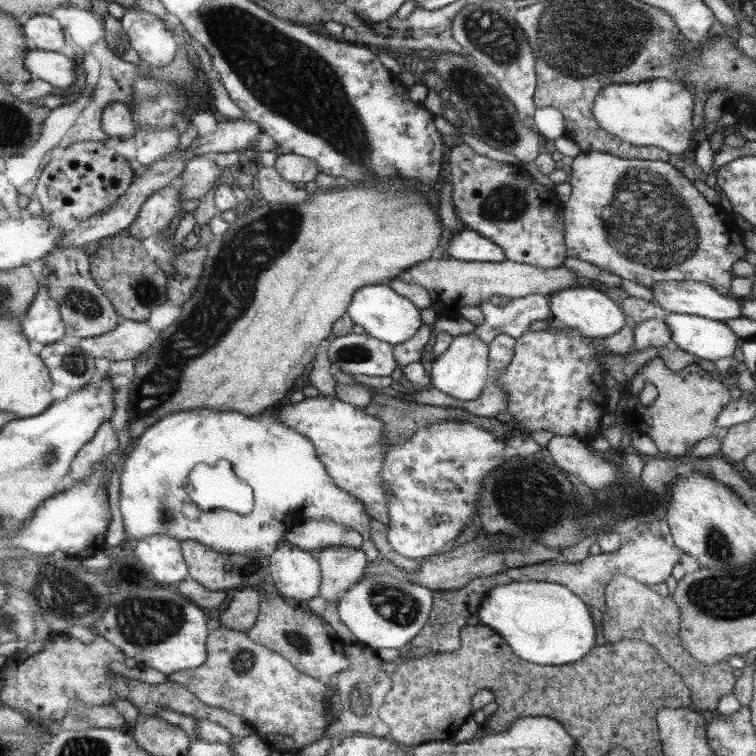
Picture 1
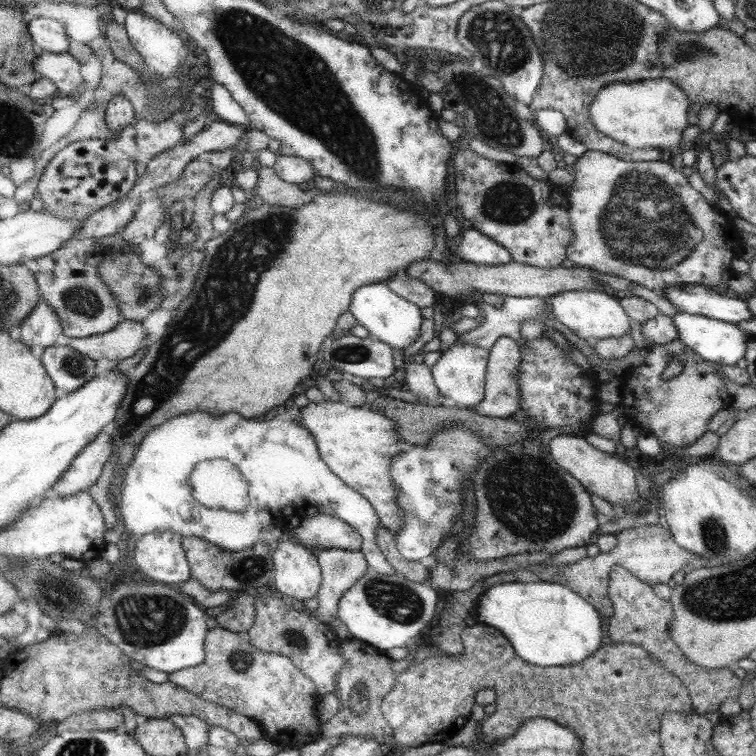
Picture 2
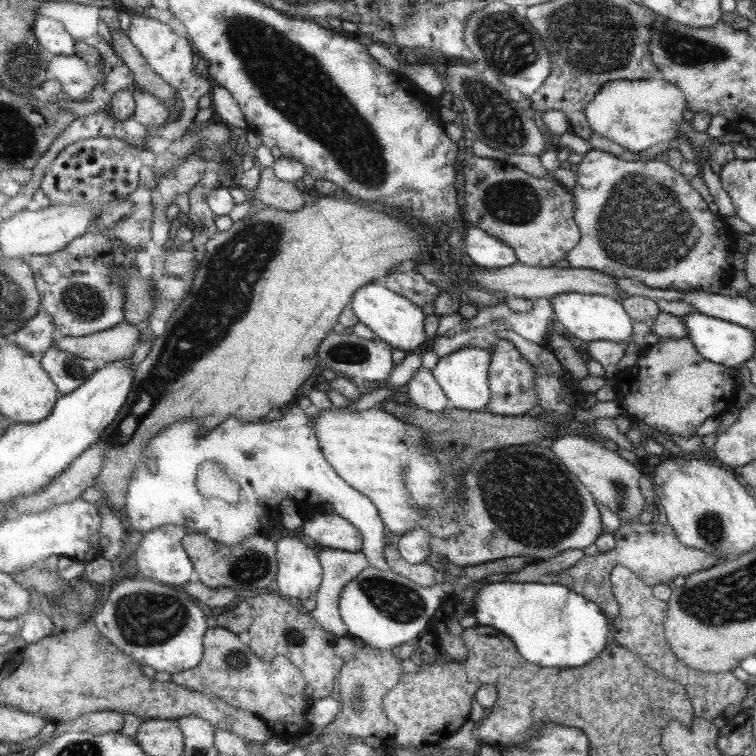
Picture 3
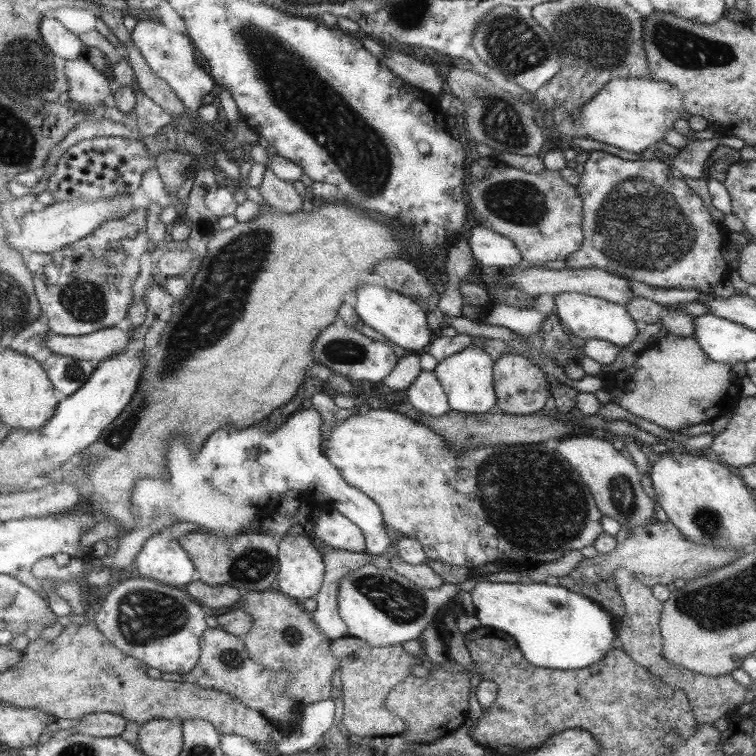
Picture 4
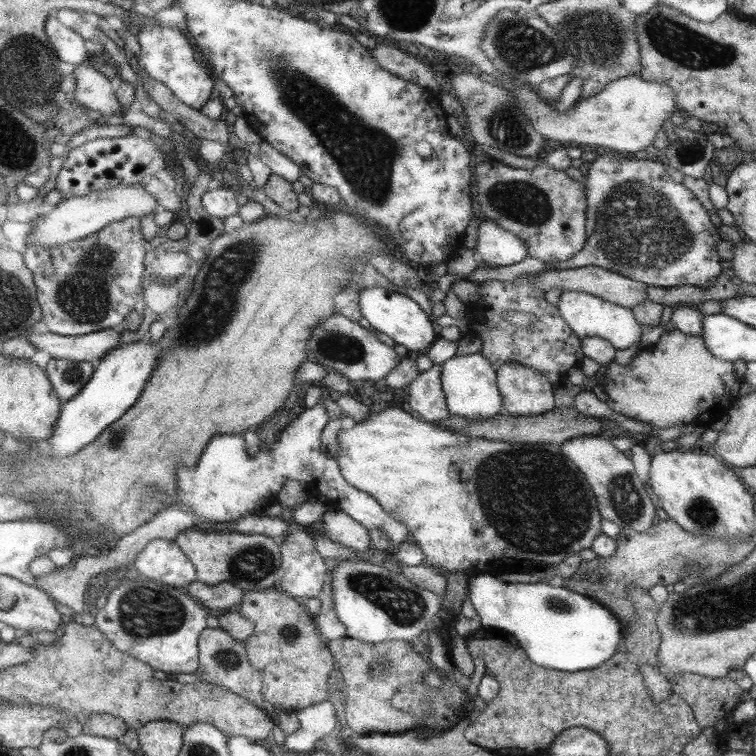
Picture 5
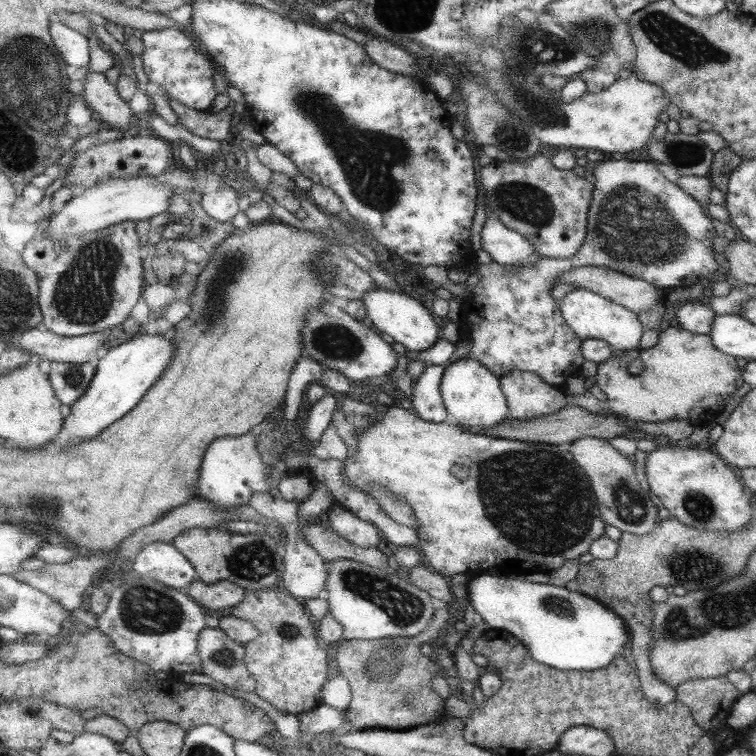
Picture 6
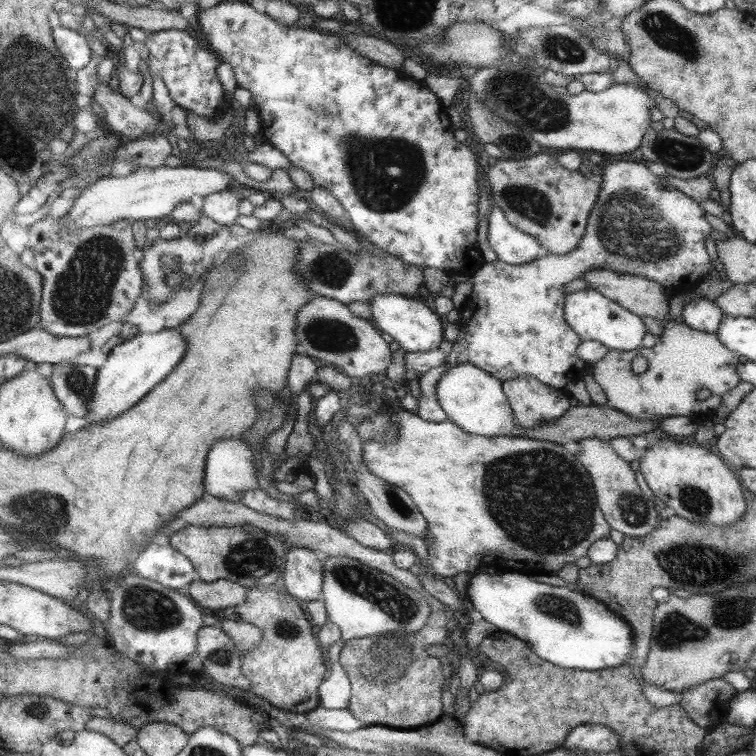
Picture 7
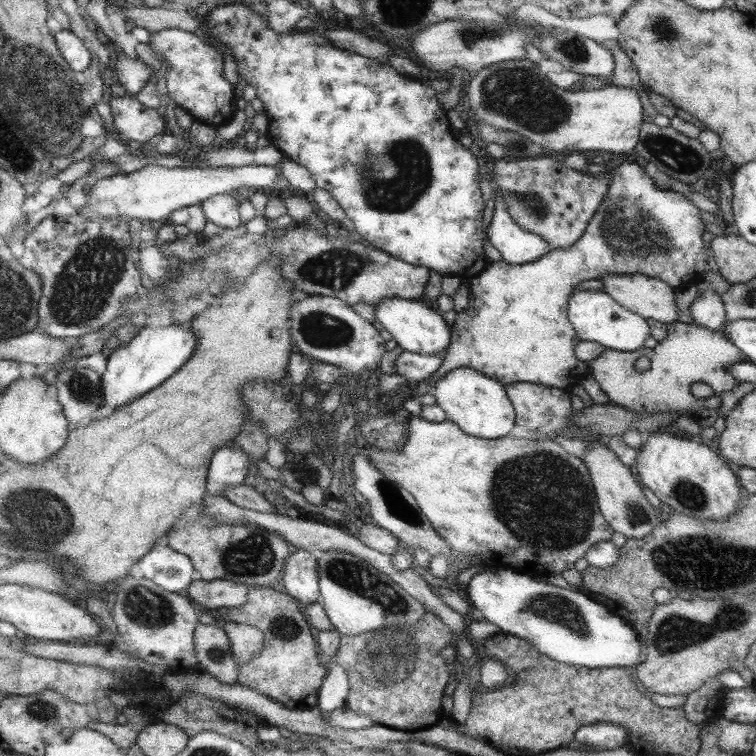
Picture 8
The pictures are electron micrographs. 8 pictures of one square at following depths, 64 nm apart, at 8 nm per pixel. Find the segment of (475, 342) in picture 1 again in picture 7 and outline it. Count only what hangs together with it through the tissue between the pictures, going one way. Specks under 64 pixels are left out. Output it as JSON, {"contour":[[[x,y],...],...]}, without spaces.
{"contour":[[[463,363],[448,368],[441,375],[435,394],[447,420],[469,434],[486,437],[509,435],[514,428],[514,415],[503,394],[502,383],[474,364]]]}

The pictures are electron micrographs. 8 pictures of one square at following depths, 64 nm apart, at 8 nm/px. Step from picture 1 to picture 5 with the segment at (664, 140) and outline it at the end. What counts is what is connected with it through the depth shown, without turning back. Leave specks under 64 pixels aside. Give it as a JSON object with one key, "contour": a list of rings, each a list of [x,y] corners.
{"contour":[[[638,75],[616,78],[611,81],[605,89],[601,90],[593,96],[577,100],[575,103],[571,101],[571,105],[565,112],[559,112],[554,108],[553,104],[549,104],[538,97],[538,93],[531,86],[525,86],[521,83],[512,94],[516,104],[522,113],[530,120],[533,130],[537,132],[545,141],[553,140],[566,146],[570,144],[570,149],[574,152],[580,149],[611,148],[617,152],[637,152],[643,151],[651,144],[651,140],[655,138],[655,134],[661,130],[661,120],[669,118],[671,112],[675,112],[675,101],[677,96],[675,91],[663,83],[647,82],[646,79],[640,79]]]}

